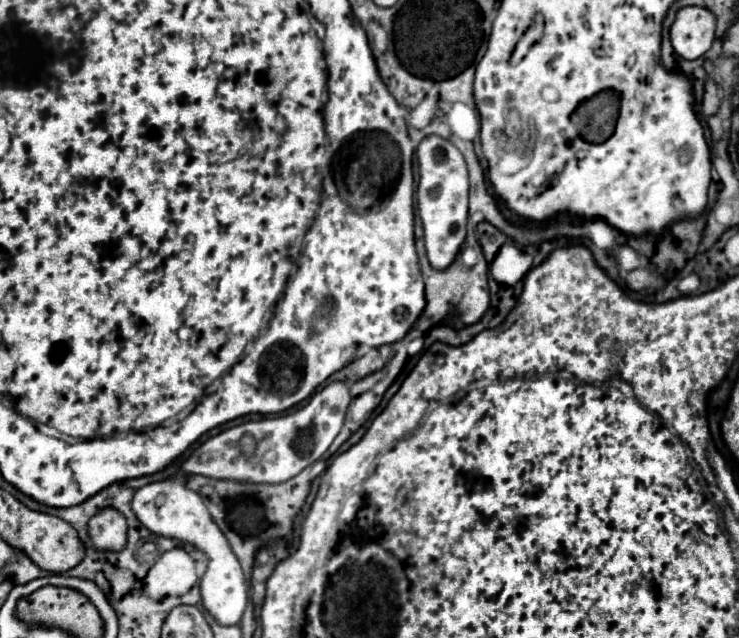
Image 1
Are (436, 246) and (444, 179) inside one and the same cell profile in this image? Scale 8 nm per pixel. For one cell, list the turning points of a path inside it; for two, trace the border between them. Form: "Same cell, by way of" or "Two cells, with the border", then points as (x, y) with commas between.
Same cell, by way of (446, 213)

